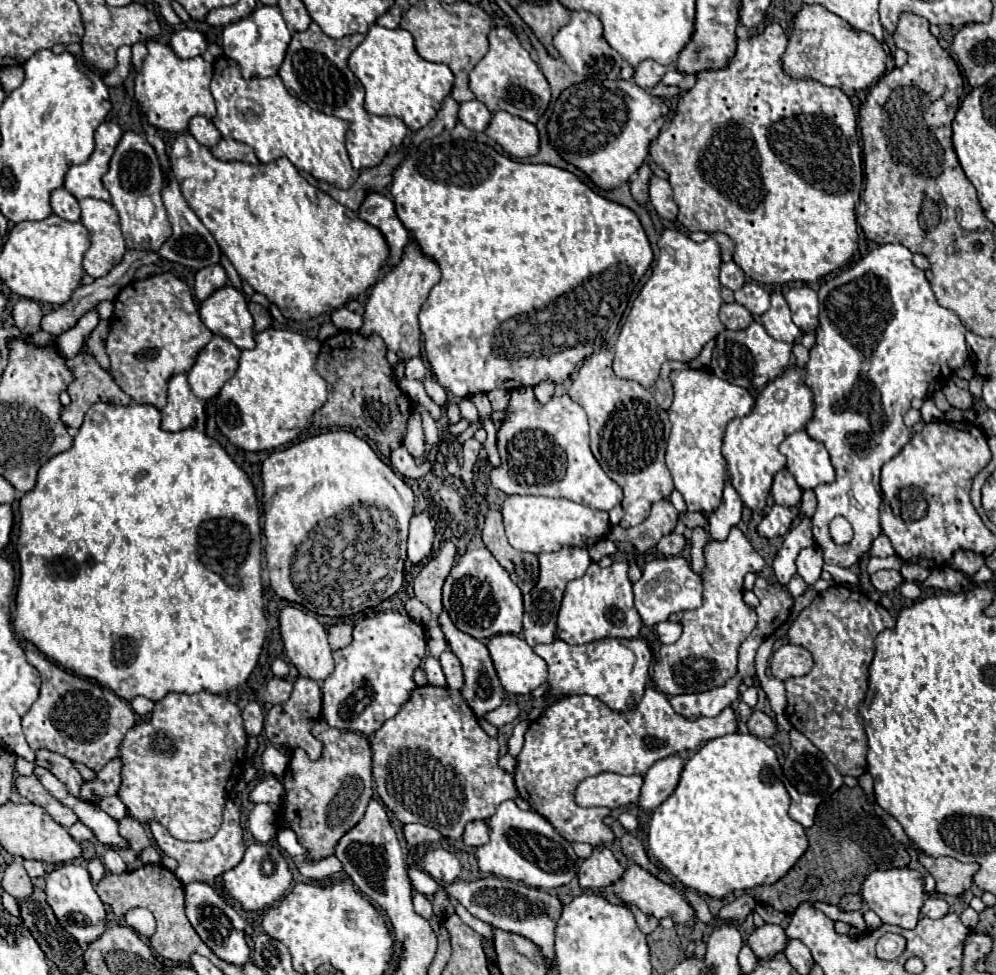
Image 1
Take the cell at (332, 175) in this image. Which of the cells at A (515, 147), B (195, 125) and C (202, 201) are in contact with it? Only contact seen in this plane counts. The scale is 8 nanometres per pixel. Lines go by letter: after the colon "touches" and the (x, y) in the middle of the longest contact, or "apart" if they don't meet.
A: apart
B: touches (216, 128)
C: touches (289, 160)

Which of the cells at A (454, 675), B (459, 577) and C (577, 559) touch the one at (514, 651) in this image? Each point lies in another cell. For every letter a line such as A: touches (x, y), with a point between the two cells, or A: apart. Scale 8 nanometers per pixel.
A: apart
B: touches (504, 633)
C: touches (525, 641)

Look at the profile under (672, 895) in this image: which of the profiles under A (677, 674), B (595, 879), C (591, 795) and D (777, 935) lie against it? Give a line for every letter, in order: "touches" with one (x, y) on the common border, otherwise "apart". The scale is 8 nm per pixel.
A: apart
B: touches (615, 881)
C: apart
D: apart

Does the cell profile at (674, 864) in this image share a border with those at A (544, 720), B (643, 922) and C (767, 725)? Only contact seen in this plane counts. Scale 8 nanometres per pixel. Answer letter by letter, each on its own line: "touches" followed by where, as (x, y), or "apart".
A: touches (715, 737)
B: apart
C: touches (756, 736)

